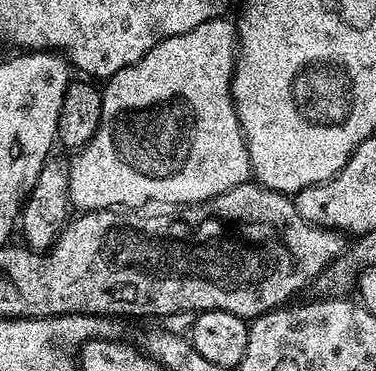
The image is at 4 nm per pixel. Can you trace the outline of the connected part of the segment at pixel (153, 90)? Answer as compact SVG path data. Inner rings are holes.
M226 18L200 22L196 30L188 30L188 34L176 34L172 38L164 38L140 62L112 74L101 89L102 105L100 106L100 122L93 138L77 153L75 160L69 161L70 178L68 191L70 202L75 209L82 212L101 212L103 210L142 210L145 204L174 204L170 206L189 206L202 204L214 196L224 194L236 186L247 183L251 179L250 155L246 149L246 139L234 109L234 95L230 93L230 78L234 74L236 59L236 28Z

